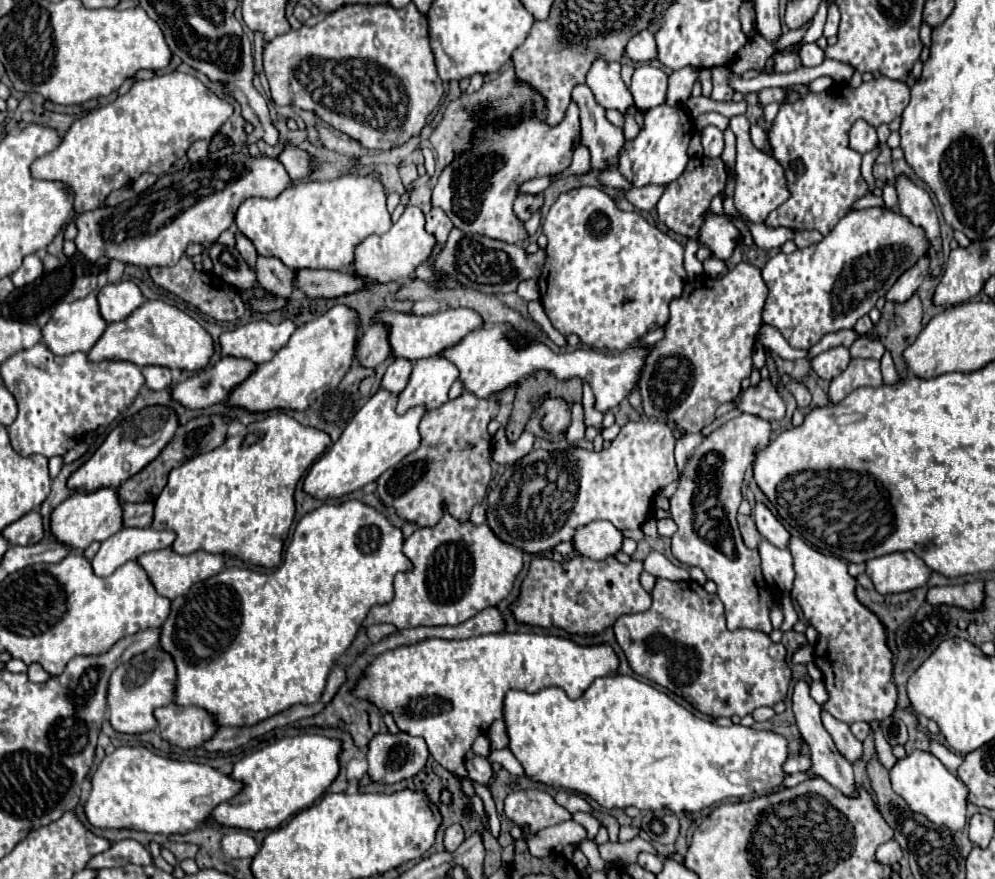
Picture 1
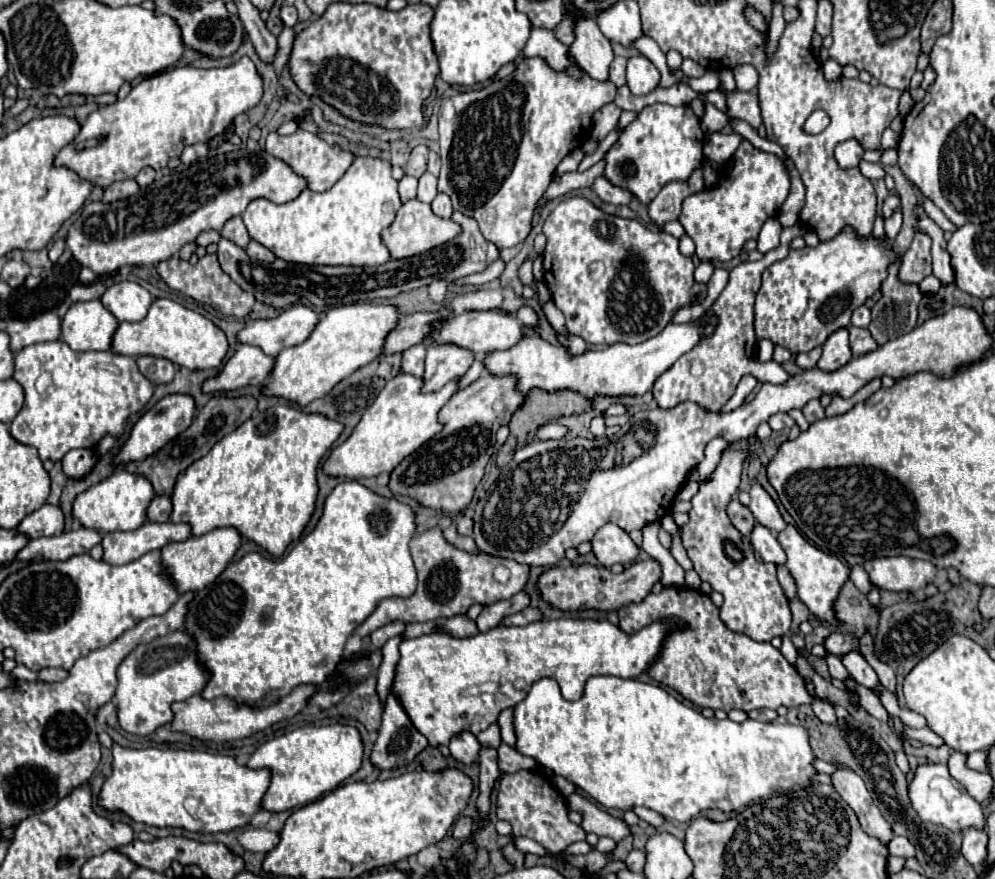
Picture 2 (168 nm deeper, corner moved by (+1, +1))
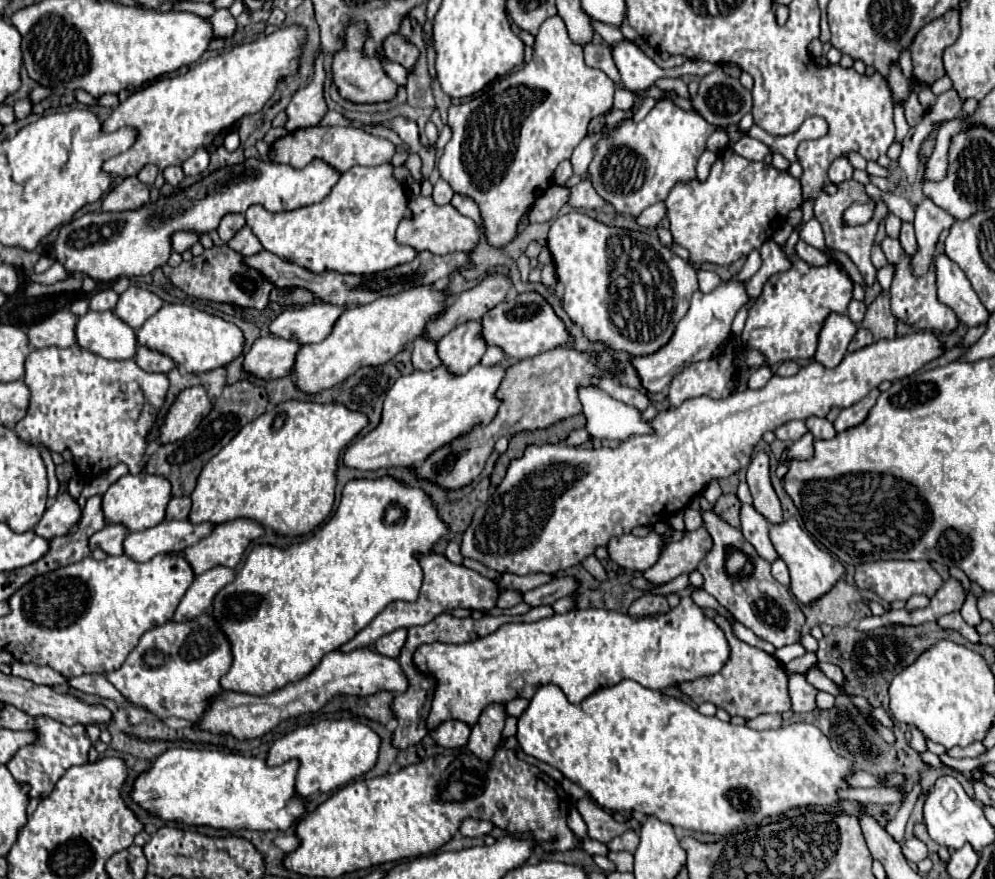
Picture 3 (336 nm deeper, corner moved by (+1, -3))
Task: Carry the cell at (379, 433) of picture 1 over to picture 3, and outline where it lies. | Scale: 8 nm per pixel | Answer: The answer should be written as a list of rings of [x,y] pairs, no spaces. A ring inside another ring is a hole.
[[[480,363],[460,377],[450,375],[444,367],[402,375],[386,393],[378,427],[346,447],[344,465],[360,471],[418,467],[426,455],[450,443],[450,439],[464,435],[478,423],[492,421],[498,409],[498,399],[494,393],[502,377],[504,369],[500,365],[482,367]]]

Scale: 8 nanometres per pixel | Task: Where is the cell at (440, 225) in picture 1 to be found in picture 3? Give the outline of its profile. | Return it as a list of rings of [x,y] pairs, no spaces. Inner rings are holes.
[[[438,179],[438,183],[434,185],[434,193],[432,193],[432,199],[436,205],[448,205],[450,199],[452,199],[454,191],[452,187],[444,181],[444,179]]]

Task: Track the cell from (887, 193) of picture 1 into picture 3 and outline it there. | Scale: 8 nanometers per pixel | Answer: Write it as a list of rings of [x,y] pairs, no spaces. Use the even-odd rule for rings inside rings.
[[[884,239],[882,241],[882,251],[888,259],[888,263],[896,265],[896,275],[890,287],[890,301],[892,301],[892,311],[898,319],[918,327],[918,329],[928,329],[928,331],[936,331],[936,333],[950,333],[956,329],[958,319],[954,315],[954,311],[950,307],[946,307],[944,303],[938,301],[938,293],[936,293],[936,283],[934,283],[934,267],[928,271],[928,275],[924,277],[914,277],[910,273],[910,265],[908,265],[908,257],[904,255],[900,241],[898,239]]]

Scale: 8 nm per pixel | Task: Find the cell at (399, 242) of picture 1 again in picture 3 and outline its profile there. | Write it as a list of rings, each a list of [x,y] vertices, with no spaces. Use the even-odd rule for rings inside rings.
[[[418,195],[416,199],[408,201],[408,209],[412,217],[406,217],[400,221],[398,231],[396,231],[396,241],[400,245],[410,245],[416,253],[420,251],[430,251],[436,255],[446,255],[454,251],[472,251],[474,243],[478,241],[478,227],[472,219],[460,215],[454,211],[454,207],[438,207],[430,197]]]

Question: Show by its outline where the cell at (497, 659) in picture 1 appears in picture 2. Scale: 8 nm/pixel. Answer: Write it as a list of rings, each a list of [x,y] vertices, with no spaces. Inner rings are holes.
[[[562,617],[524,627],[494,627],[468,639],[454,639],[444,633],[422,635],[400,643],[394,693],[432,747],[448,745],[452,735],[460,731],[480,733],[498,719],[502,709],[520,703],[528,691],[514,689],[516,679],[524,679],[526,685],[544,677],[556,679],[564,699],[576,701],[584,695],[584,685],[592,675],[634,679],[648,671],[660,657],[666,635],[682,627],[686,627],[684,621],[658,619],[632,635],[610,621]],[[488,683],[498,683],[500,689],[488,693]]]

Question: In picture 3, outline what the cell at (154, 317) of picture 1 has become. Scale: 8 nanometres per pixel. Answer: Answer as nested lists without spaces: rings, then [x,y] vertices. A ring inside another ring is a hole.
[[[166,303],[158,313],[154,313],[138,331],[138,345],[152,351],[168,355],[176,365],[184,367],[188,373],[206,373],[234,361],[244,347],[242,331],[220,317],[208,315],[188,305],[170,305]]]

